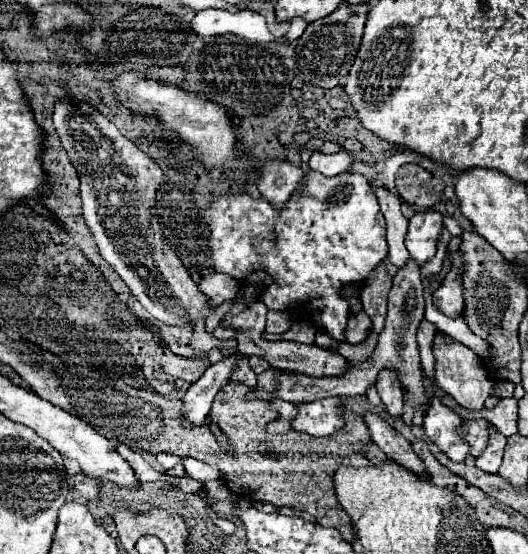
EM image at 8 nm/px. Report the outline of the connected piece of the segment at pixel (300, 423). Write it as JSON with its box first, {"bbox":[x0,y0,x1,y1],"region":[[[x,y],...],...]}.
{"bbox":[292,397,344,437],"region":[[[326,397],[316,399],[312,403],[294,403],[298,413],[292,419],[292,429],[314,435],[328,437],[344,427],[344,415],[340,407],[344,407],[342,397]]]}

